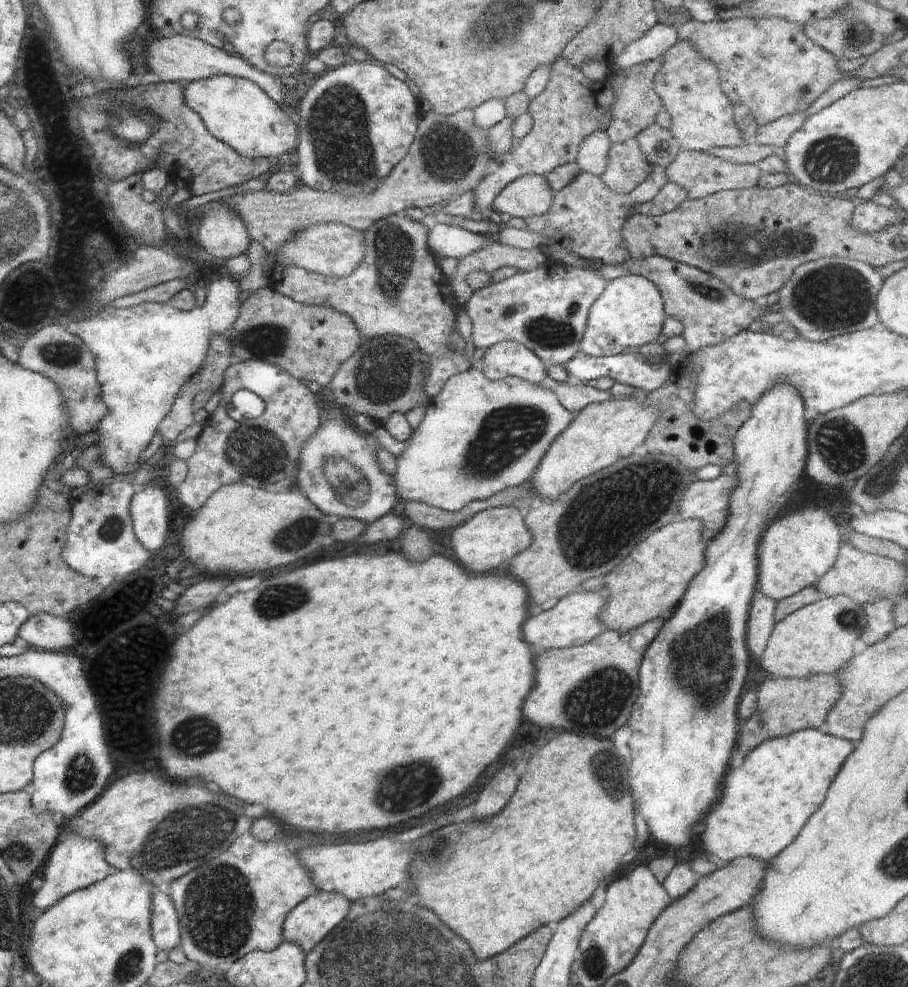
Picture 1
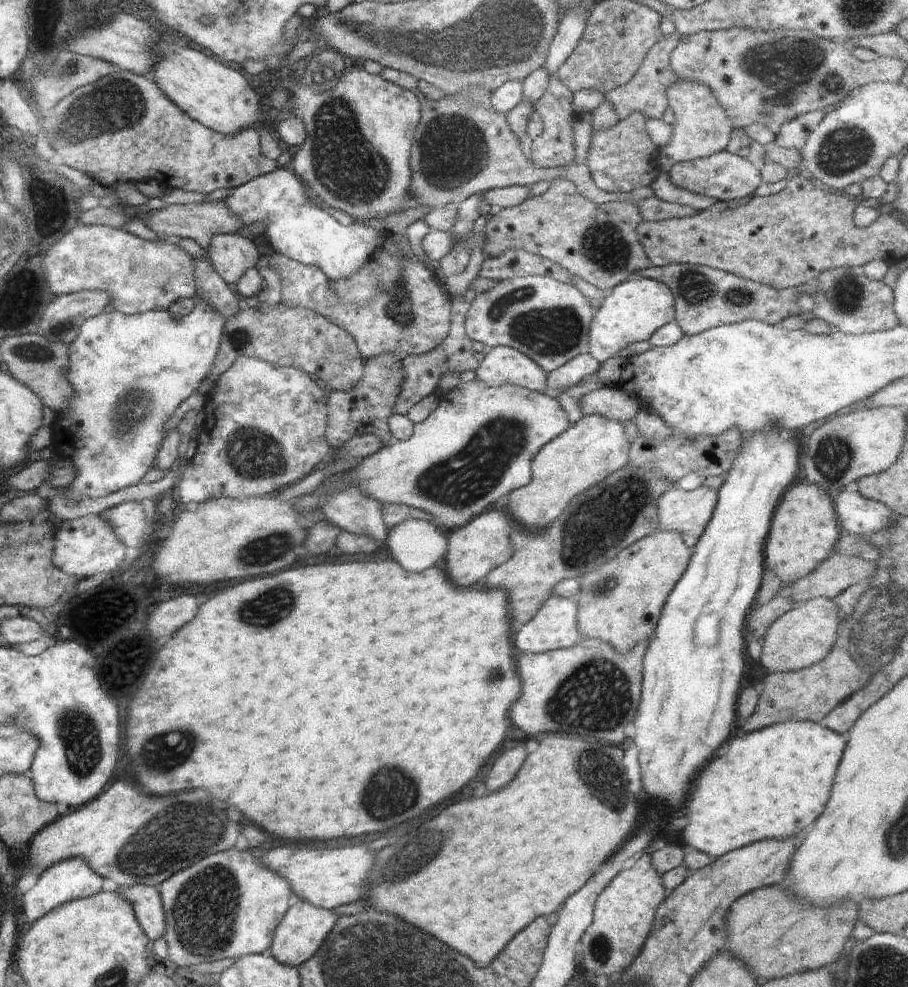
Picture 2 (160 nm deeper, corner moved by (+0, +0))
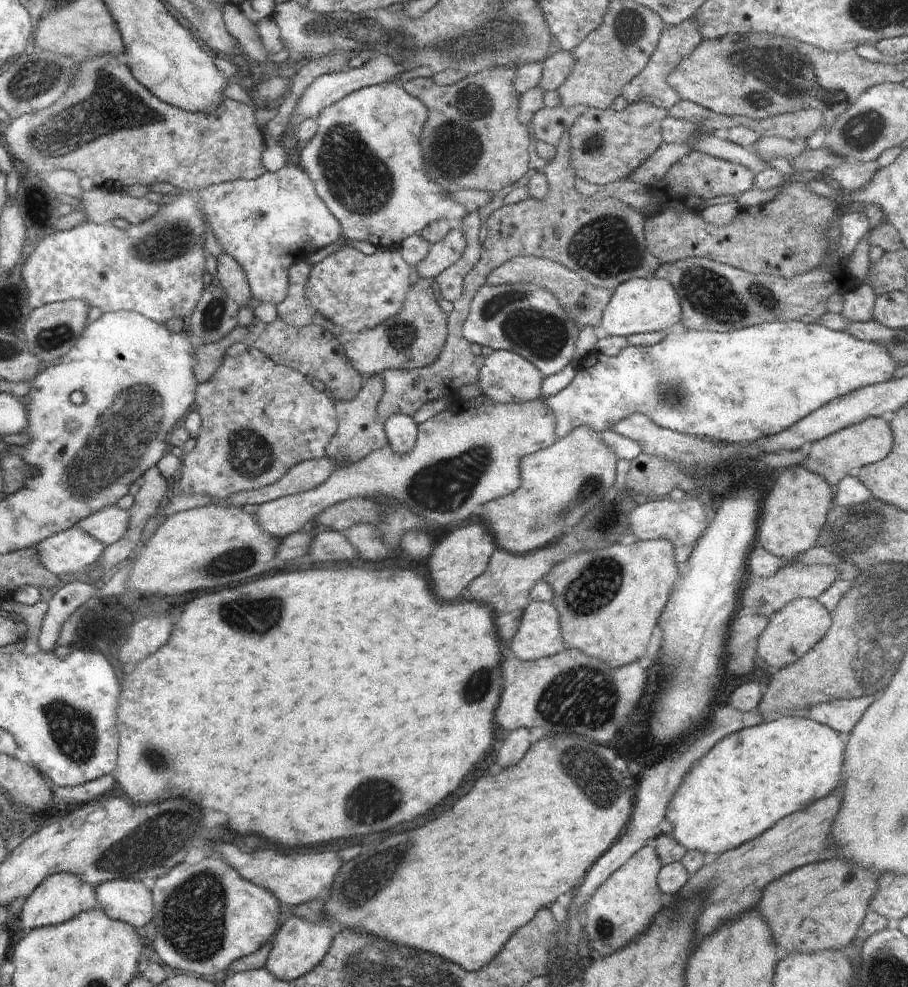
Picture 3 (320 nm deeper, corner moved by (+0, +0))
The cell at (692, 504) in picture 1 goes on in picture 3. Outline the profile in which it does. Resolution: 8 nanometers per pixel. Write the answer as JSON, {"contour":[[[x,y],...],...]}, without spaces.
{"contour":[[[691,494],[683,500],[675,501],[669,498],[656,498],[640,501],[638,506],[630,512],[628,522],[628,533],[634,534],[634,538],[641,541],[656,539],[669,540],[675,548],[675,561],[686,562],[696,546],[698,539],[707,531],[709,527],[709,516],[704,512],[704,506],[700,504],[698,496],[696,500]]]}

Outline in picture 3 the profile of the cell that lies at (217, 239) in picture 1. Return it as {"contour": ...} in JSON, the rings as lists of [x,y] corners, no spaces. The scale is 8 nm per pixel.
{"contour":[[[223,252],[217,258],[215,282],[218,282],[218,286],[226,293],[228,299],[239,307],[253,304],[246,276],[232,255]]]}

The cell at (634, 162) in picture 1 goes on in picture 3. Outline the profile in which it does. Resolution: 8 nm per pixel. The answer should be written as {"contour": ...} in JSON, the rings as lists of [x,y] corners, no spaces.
{"contour":[[[647,102],[630,103],[625,109],[597,109],[588,107],[569,128],[570,164],[575,170],[578,186],[586,181],[589,184],[602,186],[614,183],[637,169],[663,143],[661,122],[668,117],[668,109],[657,107]]]}

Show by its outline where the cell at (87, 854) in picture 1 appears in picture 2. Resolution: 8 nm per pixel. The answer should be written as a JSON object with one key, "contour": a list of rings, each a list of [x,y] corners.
{"contour":[[[75,858],[52,865],[40,874],[38,881],[21,897],[21,905],[24,909],[24,916],[28,922],[36,922],[46,913],[53,912],[58,907],[76,899],[94,897],[102,890],[103,878],[92,870],[85,859]]]}

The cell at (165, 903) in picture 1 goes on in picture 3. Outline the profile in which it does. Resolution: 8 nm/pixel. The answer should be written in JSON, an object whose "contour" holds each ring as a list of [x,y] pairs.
{"contour":[[[113,880],[96,888],[101,908],[111,919],[141,929],[152,918],[152,895],[140,881]]]}

